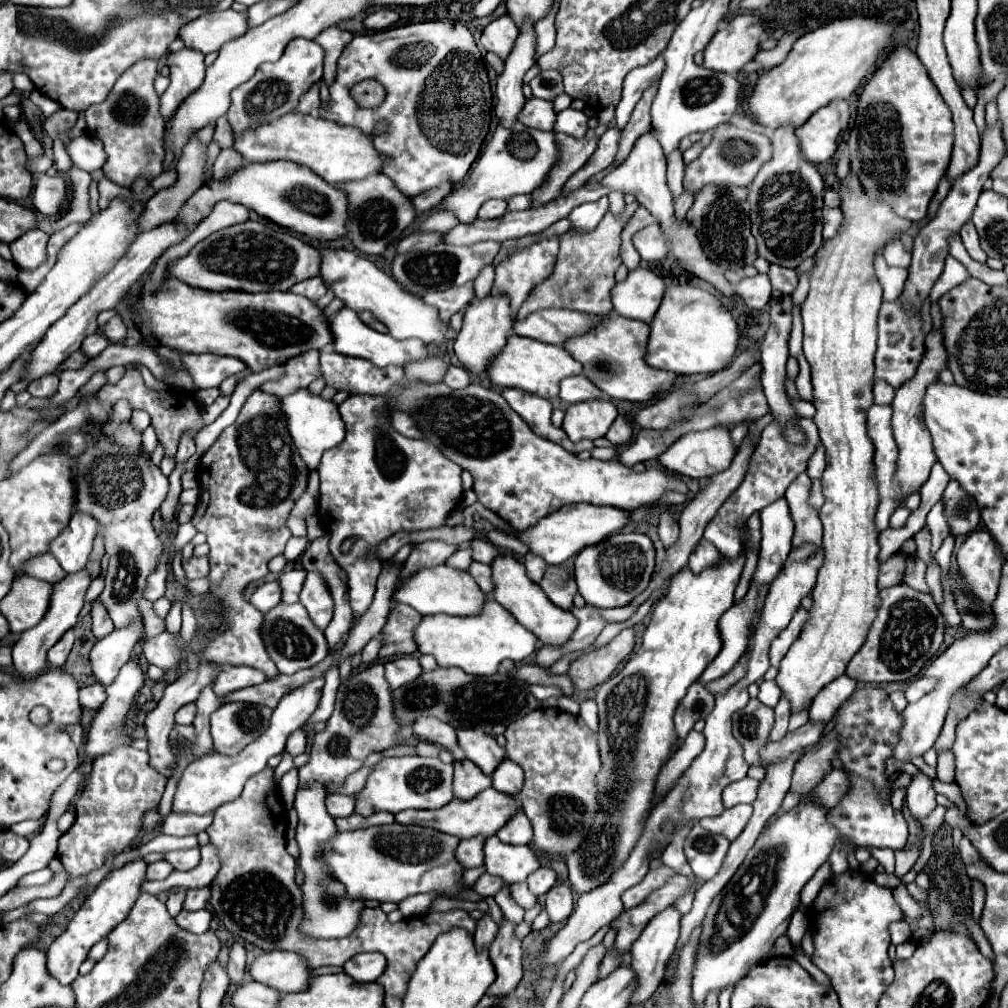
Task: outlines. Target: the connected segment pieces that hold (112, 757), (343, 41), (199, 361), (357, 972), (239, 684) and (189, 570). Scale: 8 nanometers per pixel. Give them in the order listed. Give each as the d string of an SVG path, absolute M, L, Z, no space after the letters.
M121 747L119 751L111 751L95 759L87 787L75 803L77 819L73 827L59 839L57 857L69 871L71 879L101 867L109 853L129 847L143 825L143 815L151 809L157 809L165 783L167 779L149 767L147 751Z
M329 27L327 31L321 31L315 41L323 47L325 51L325 81L331 85L333 77L335 77L335 67L337 67L337 59L341 55L341 51L345 49L345 45L353 39L353 35L349 31L343 31L339 27Z
M179 353L181 367L189 371L197 389L219 387L227 377L245 371L247 365L235 357L219 357L219 355L193 355Z
M361 953L345 963L345 973L359 983L369 983L377 981L379 975L383 975L385 963L387 959L381 953Z
M231 667L223 673L219 673L219 677L215 681L215 693L217 693L217 697L223 697L235 689L259 685L265 679L267 677L263 675L263 671L255 671L253 667Z
M191 555L185 563L183 563L183 571L185 571L185 577L191 581L191 579L199 579L199 577L207 577L209 575L209 557L197 557L197 555Z

